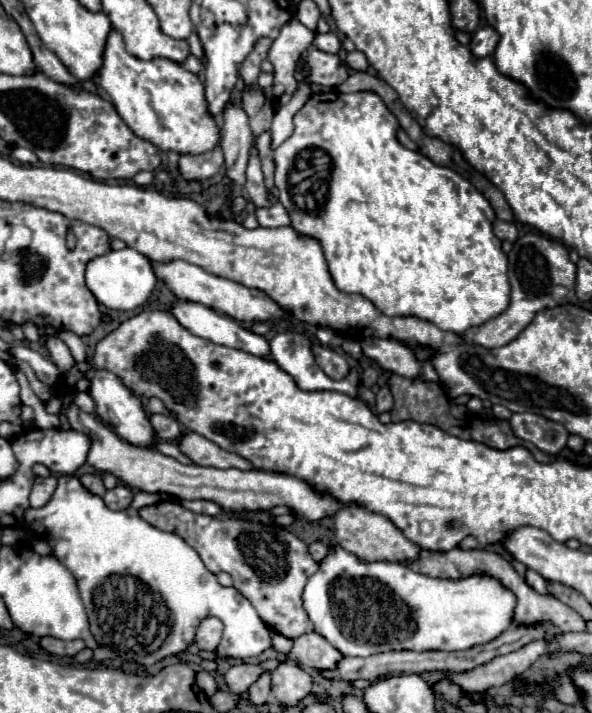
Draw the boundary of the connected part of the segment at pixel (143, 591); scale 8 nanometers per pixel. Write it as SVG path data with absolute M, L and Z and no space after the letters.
M64 474L58 478L58 488L50 502L42 508L28 508L24 512L24 522L34 530L36 536L40 528L40 534L44 534L44 540L52 548L52 556L74 574L84 608L88 612L90 632L98 646L110 648L128 662L152 666L166 656L186 652L188 644L194 642L200 620L204 616L216 616L224 622L224 636L218 646L220 658L240 658L246 662L254 660L272 646L268 626L260 620L258 612L236 588L224 588L218 584L216 576L204 568L204 562L196 550L192 550L180 536L156 530L138 516L138 508L158 502L158 494L136 492L132 504L126 510L114 512L102 502L100 496L82 486L76 476Z

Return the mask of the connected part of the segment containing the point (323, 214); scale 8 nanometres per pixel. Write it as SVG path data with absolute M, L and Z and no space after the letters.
M318 92L308 98L308 102L294 114L294 132L292 136L274 150L274 164L278 166L278 172L274 174L274 186L278 188L278 200L288 210L292 218L292 226L306 236L312 236L322 242L324 256L330 266L330 274L334 278L334 284L342 292L356 292L366 296L374 302L374 306L384 312L386 316L418 316L422 320L428 320L436 324L440 330L450 332L466 332L466 326L484 324L484 320L490 320L492 316L498 316L508 306L508 276L506 276L506 254L500 248L500 240L492 232L492 220L494 210L488 204L488 200L458 172L446 166L434 164L424 154L412 152L404 148L398 140L400 124L396 116L388 110L384 100L376 92Z

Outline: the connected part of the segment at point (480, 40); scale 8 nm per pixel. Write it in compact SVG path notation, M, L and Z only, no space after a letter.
M484 26L484 28L478 28L474 34L472 34L472 42L470 42L470 50L474 52L474 56L492 56L494 50L496 50L496 44L498 44L498 36L496 36L496 30L492 26Z

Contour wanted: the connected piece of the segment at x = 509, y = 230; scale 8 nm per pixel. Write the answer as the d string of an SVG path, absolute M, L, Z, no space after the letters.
M496 220L494 222L494 232L500 240L508 240L514 242L518 238L518 230L514 226L514 222L504 222L504 220Z

